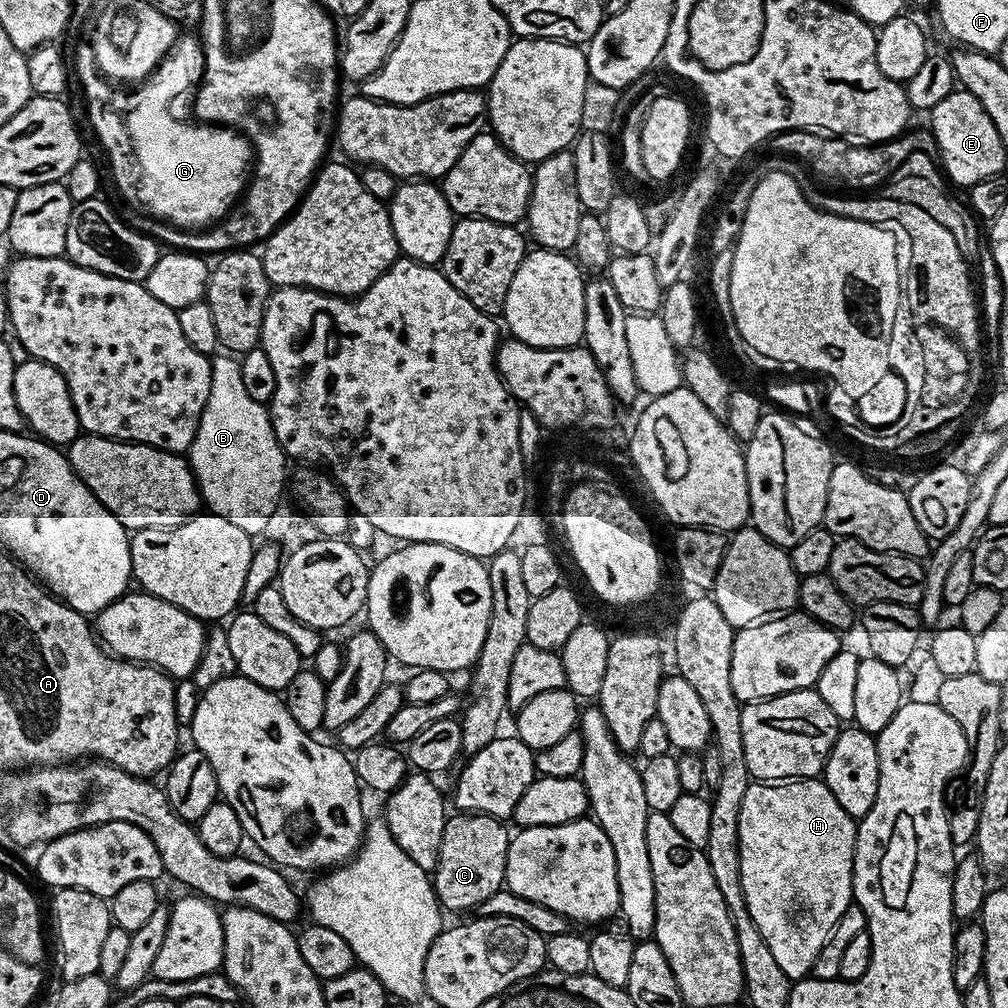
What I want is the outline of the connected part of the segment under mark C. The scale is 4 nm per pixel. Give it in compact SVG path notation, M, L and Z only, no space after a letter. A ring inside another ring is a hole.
M460 812L455 815L449 815L444 822L434 887L441 909L468 912L471 908L472 911L479 909L490 894L505 887L510 832L504 829L505 821L494 816L484 816L480 812Z

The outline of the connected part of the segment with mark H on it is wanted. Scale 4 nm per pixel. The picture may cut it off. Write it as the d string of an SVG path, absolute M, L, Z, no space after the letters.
M801 778L783 782L752 782L746 790L746 798L742 798L742 810L738 818L738 834L740 835L740 869L742 870L742 890L746 898L746 906L750 910L750 918L754 918L754 926L758 926L758 934L766 938L766 946L770 946L770 954L778 961L778 966L786 970L788 979L795 982L802 980L812 971L814 958L818 958L818 950L826 946L832 927L842 918L852 899L852 863L856 853L857 821L842 806L838 806L838 798L830 794L830 790L820 778Z

